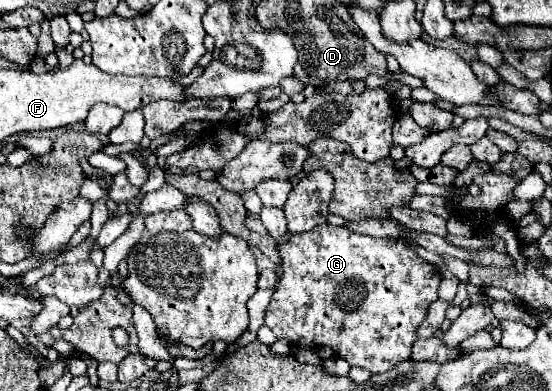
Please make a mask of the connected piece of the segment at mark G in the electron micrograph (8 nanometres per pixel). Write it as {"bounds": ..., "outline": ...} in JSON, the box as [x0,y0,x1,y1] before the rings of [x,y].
{"bounds":[265,224,439,374],"outline":[[[321,224],[311,232],[293,236],[281,246],[283,276],[267,306],[265,324],[277,338],[285,338],[299,348],[329,346],[351,366],[381,374],[411,358],[417,328],[427,318],[429,306],[437,300],[439,272],[433,264],[419,258],[411,248],[387,238],[353,234],[343,226]]]}

